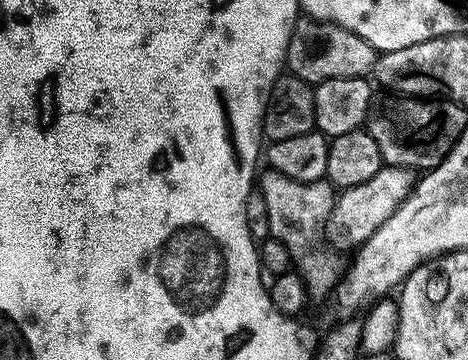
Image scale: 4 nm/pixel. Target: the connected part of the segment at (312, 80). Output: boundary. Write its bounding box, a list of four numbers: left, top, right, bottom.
[285,18,376,86]

